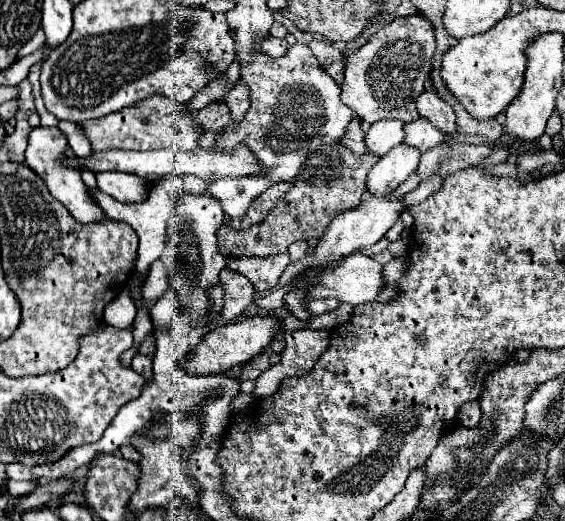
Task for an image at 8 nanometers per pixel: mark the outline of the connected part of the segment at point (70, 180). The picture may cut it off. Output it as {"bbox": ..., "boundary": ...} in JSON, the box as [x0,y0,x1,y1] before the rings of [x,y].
{"bbox":[25,126,105,224],"boundary":[[[39,126],[39,128],[33,128],[31,134],[29,134],[29,146],[25,150],[25,162],[31,170],[35,170],[43,182],[47,184],[49,192],[65,204],[65,208],[71,212],[71,216],[75,220],[79,220],[81,224],[87,224],[87,222],[99,222],[99,220],[105,220],[105,214],[99,206],[95,206],[91,202],[91,198],[87,198],[87,186],[83,184],[81,180],[81,174],[79,170],[75,168],[69,168],[63,164],[63,160],[67,158],[65,150],[69,148],[69,142],[67,142],[67,136],[59,130],[59,128],[49,128],[49,126]]]}

